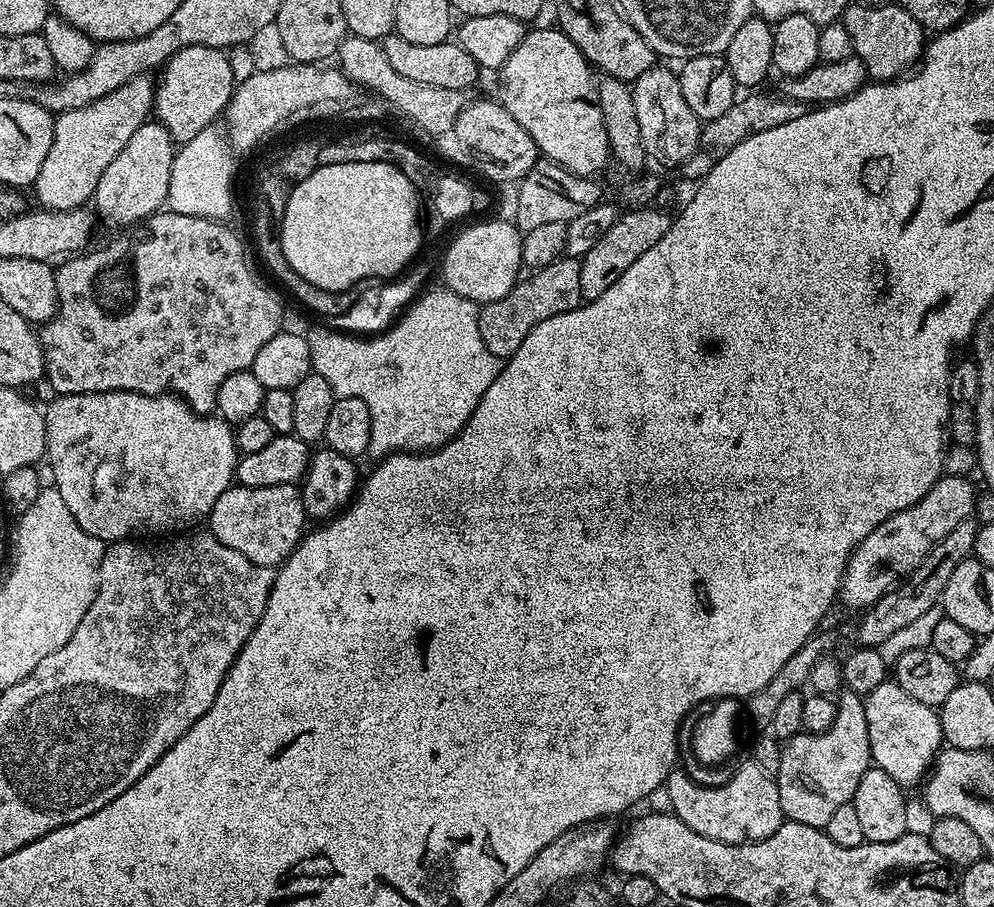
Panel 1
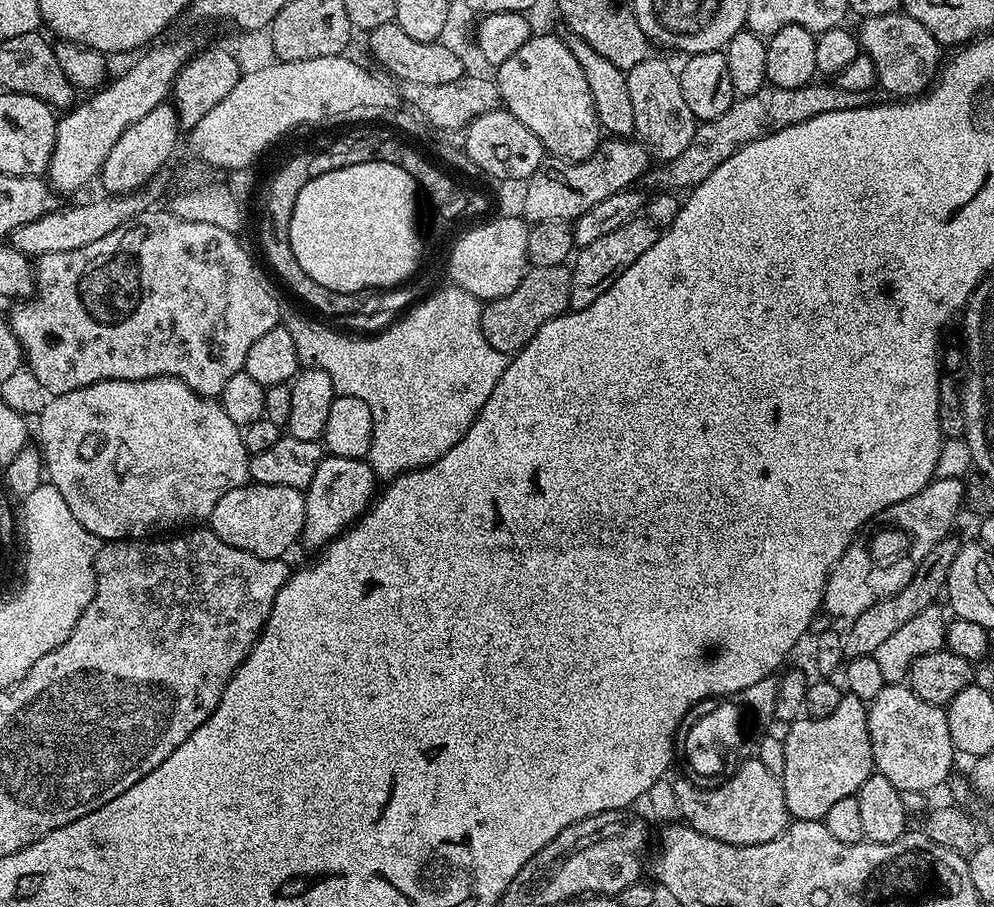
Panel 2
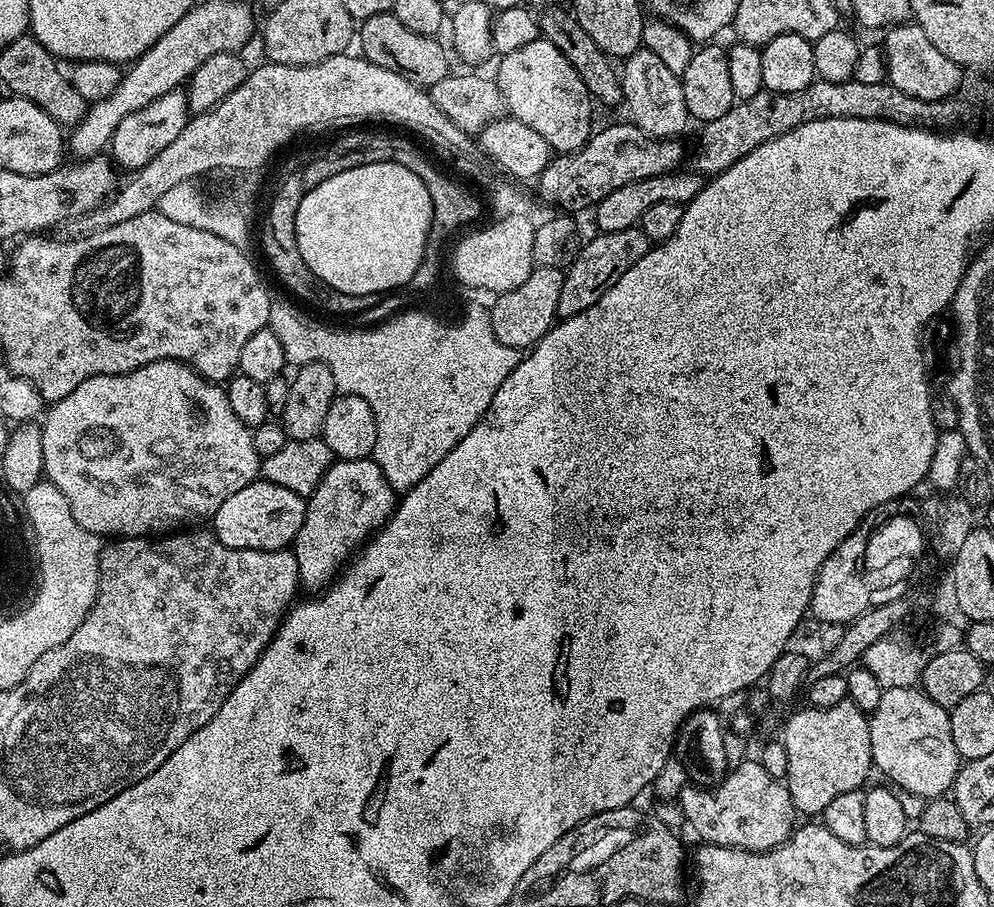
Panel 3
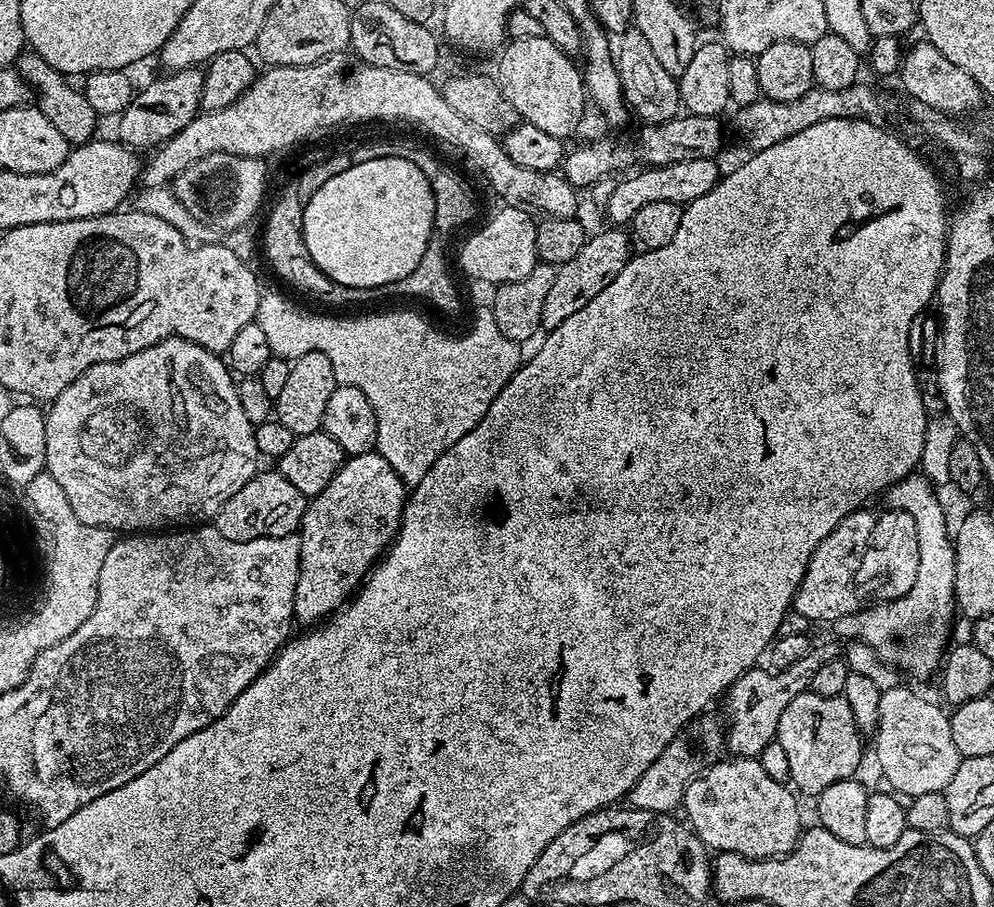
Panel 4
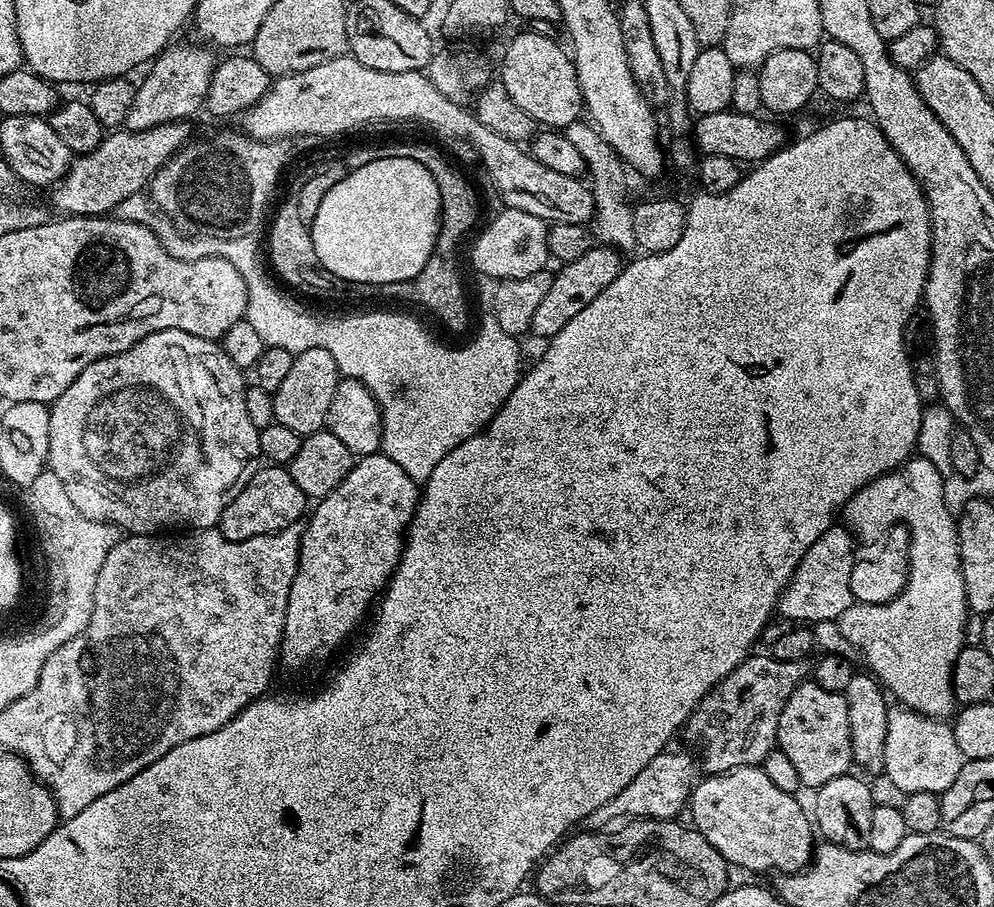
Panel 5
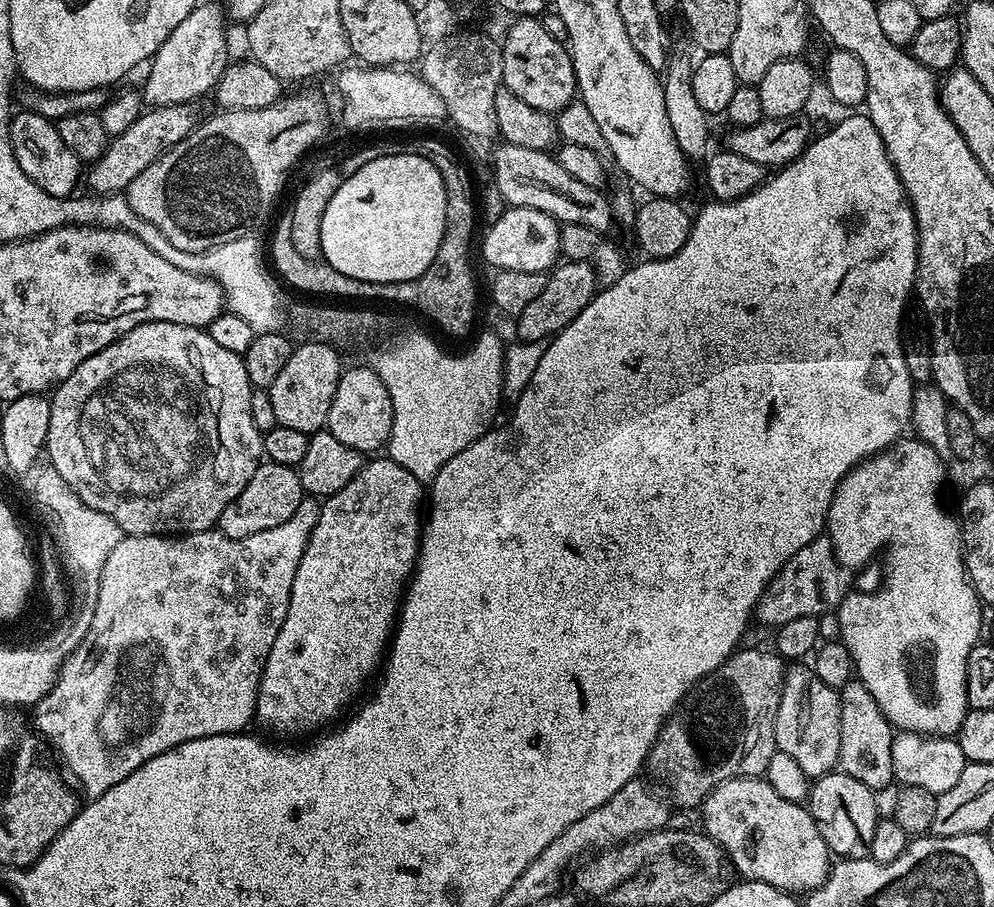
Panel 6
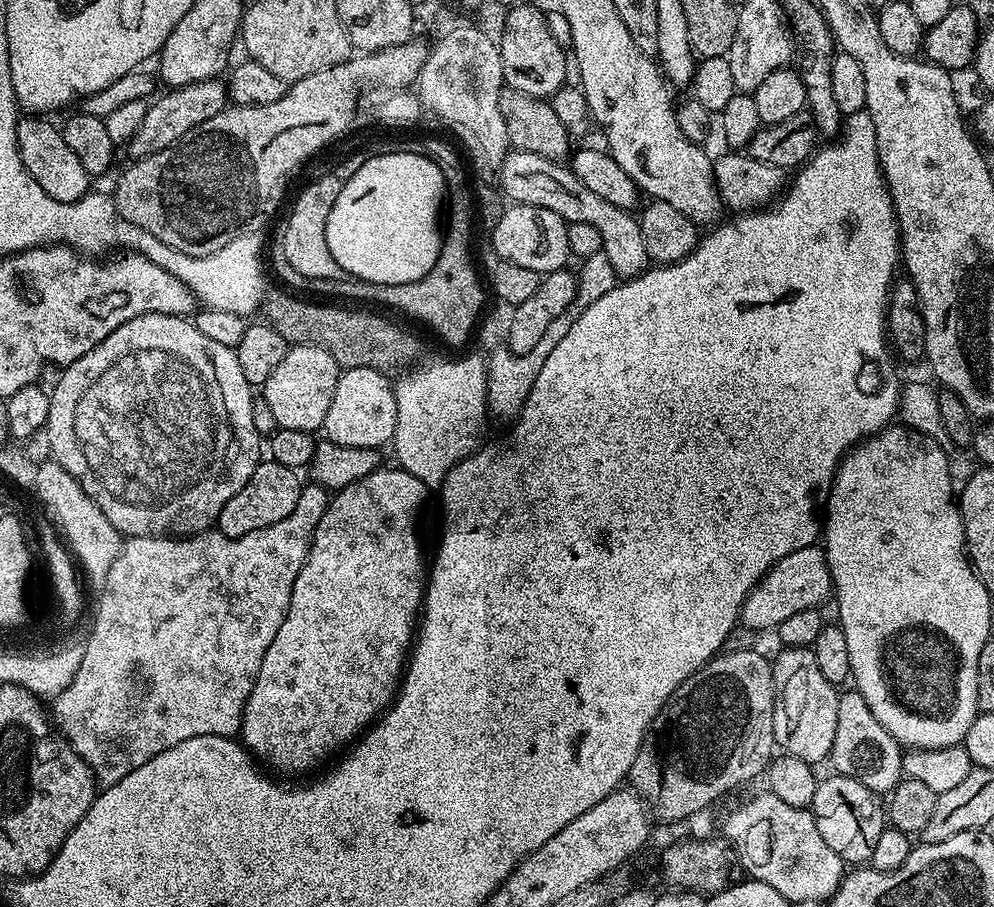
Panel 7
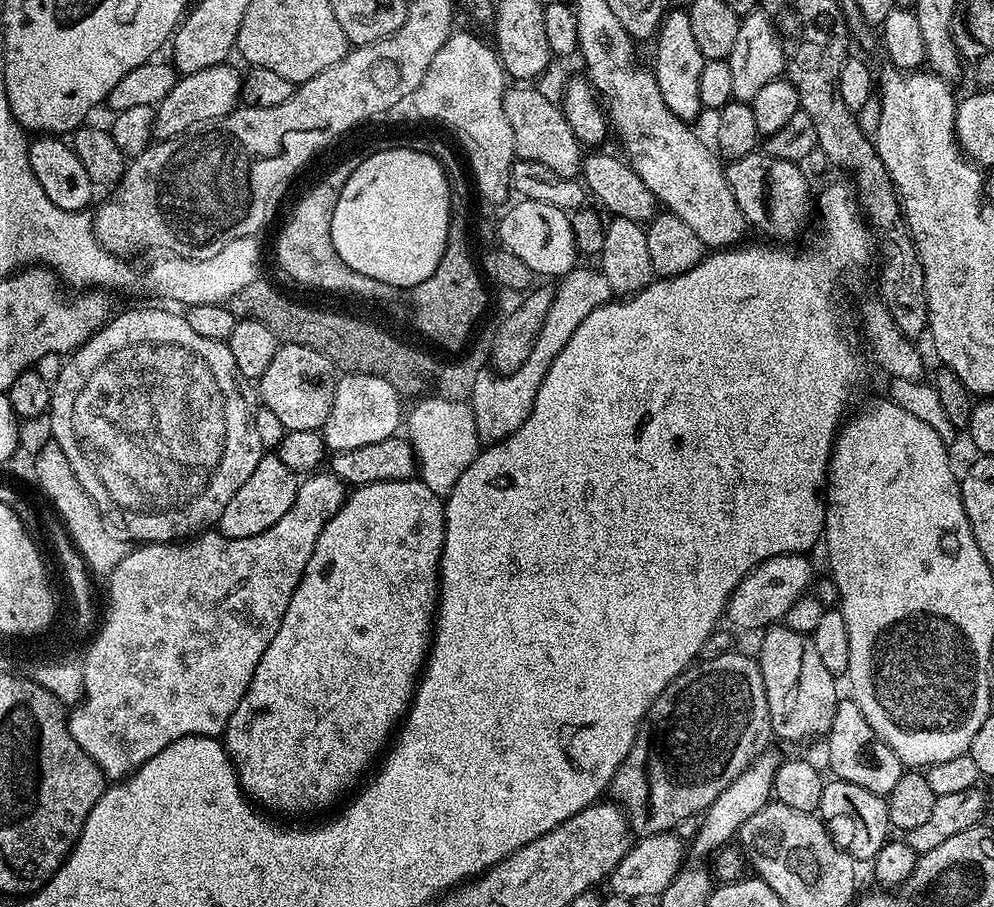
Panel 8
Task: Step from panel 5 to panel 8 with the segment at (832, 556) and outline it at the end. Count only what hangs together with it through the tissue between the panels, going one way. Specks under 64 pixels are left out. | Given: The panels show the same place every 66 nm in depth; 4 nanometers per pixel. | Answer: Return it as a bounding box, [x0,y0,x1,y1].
[726,550,812,629]

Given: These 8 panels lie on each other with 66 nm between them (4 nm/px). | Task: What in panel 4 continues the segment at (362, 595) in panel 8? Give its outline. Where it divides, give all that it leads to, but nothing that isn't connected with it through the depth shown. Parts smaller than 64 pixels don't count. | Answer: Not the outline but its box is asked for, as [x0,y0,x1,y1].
[294,450,405,621]

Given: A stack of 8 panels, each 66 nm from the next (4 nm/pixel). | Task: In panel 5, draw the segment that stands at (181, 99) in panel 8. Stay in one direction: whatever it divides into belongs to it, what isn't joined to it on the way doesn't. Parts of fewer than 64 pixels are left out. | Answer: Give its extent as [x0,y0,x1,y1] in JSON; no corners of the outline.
[51,120,192,216]

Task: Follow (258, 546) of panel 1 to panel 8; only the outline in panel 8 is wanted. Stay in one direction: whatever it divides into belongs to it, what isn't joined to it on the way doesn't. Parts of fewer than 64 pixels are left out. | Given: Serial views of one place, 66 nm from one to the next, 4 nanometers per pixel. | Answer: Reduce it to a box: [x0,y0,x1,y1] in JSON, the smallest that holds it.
[218,454,300,538]

